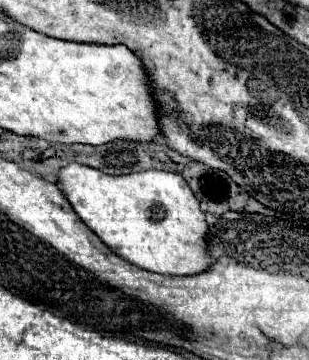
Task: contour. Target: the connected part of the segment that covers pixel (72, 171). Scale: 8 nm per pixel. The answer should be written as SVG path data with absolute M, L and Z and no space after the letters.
M70 163L60 169L58 187L68 197L78 217L118 257L136 267L166 275L196 275L212 265L206 241L208 223L182 175L140 171L116 177L80 163Z

